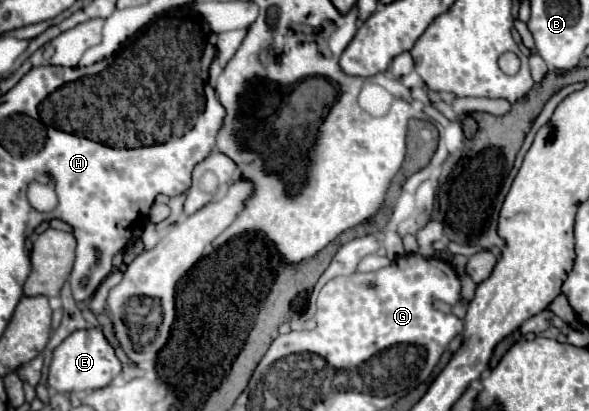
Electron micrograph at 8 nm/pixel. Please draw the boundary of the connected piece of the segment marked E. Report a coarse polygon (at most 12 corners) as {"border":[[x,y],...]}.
{"border":[[103,327],[73,331],[53,351],[57,393],[105,389],[123,365]]}

